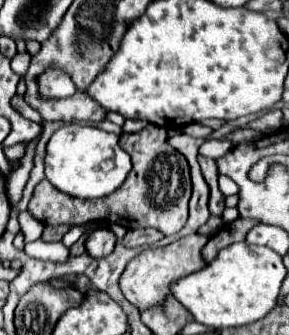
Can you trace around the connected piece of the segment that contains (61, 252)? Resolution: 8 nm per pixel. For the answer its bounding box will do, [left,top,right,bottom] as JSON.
[25,240,69,260]

